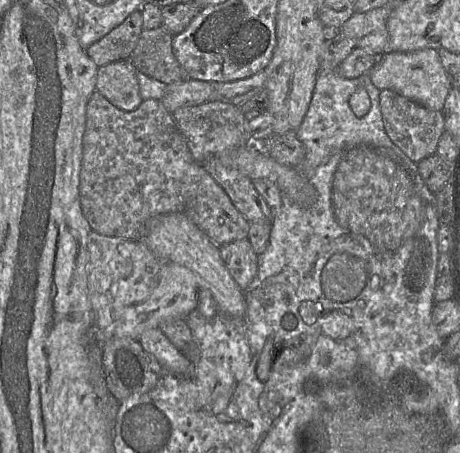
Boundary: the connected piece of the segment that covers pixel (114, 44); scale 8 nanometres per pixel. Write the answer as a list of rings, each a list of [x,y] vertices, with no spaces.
[[[141,8],[132,12],[119,26],[87,50],[88,56],[98,67],[121,60],[130,60],[143,31]]]

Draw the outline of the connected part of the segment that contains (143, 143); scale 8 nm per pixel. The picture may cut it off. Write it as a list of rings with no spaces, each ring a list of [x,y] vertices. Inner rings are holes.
[[[98,90],[94,91],[87,104],[87,119],[86,130],[83,137],[83,156],[80,171],[79,193],[82,211],[90,225],[91,230],[105,236],[143,240],[145,236],[146,225],[151,218],[174,212],[185,214],[218,246],[223,246],[233,241],[247,238],[250,230],[250,222],[235,207],[225,190],[206,171],[203,165],[194,159],[188,148],[185,137],[179,130],[172,114],[167,111],[161,100],[143,100],[136,110],[127,112],[111,104]]]

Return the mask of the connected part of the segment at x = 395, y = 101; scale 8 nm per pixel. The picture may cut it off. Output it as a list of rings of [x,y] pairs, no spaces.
[[[383,89],[379,95],[380,108],[385,131],[391,141],[413,162],[435,154],[444,129],[441,111],[435,111],[410,100],[392,90]]]

